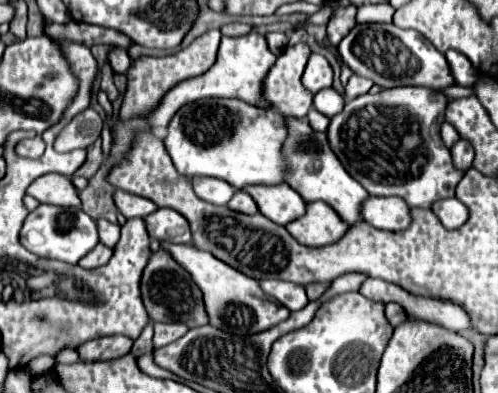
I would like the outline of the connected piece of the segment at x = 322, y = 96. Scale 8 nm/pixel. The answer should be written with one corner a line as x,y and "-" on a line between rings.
323,88
315,94
313,98
313,106
325,114
325,116
333,116
333,114
339,114
339,110
343,108
343,98
333,90
333,88

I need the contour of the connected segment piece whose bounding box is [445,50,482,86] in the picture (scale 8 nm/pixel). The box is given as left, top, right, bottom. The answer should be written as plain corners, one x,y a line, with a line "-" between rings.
447,50
445,58
451,66
455,80
461,86
473,86
482,75
478,69
474,68
469,59
457,50

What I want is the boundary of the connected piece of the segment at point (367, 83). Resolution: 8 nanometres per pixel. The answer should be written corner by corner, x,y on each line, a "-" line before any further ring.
353,74
353,76
349,78
347,86
345,86
345,98
347,98
347,100
353,100
353,98
357,98
357,96
361,96
361,94
367,94
371,86
373,86
371,80

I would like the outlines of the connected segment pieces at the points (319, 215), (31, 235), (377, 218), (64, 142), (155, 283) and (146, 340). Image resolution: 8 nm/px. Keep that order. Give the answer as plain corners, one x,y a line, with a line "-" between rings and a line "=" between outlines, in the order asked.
309,202
305,214
295,222
289,222
285,228
305,246
327,246
337,242
347,232
349,224
325,202
=
39,204
33,212
27,214
21,228
21,244
43,258
61,260
67,264
77,264
95,244
99,242
97,224
81,208
61,208
51,204
=
367,196
361,204
361,216
369,224
381,230
405,230
411,224
409,208
405,206
403,198
379,198
=
87,108
85,112
77,114
61,130
61,134
55,140
55,150
57,152
71,152
75,148
91,146
101,136
101,126
103,126
101,116
93,108
=
159,248
151,256
149,264
143,270
141,296
143,296
143,304
147,308
147,314
153,322
183,322
189,328
203,326
209,322
199,286
193,282
191,274
181,264
177,264
173,260
173,256
163,248
=
149,322
149,324
145,326
145,330
141,332
141,336
135,340
131,352
133,352
135,356
141,356
141,354
145,354
145,352
153,352
151,338
153,338
153,322

